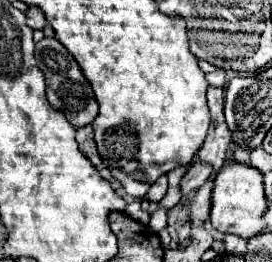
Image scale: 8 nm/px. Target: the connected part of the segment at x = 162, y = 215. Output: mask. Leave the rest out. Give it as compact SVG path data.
M158 208L158 210L154 210L152 214L150 214L150 224L148 224L156 234L162 230L162 228L166 228L166 210L162 210L162 208Z

